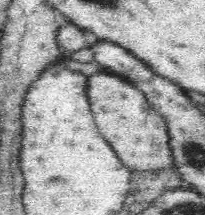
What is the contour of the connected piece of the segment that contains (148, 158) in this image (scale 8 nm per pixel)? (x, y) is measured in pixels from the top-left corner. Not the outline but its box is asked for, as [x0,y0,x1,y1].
[88,70,175,172]

